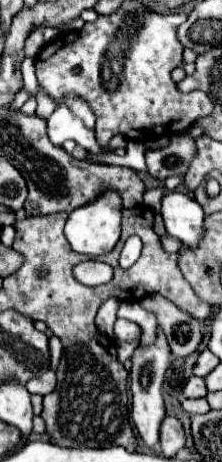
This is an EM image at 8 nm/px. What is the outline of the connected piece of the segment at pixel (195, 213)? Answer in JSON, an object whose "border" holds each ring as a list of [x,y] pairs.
{"border":[[[167,191],[161,201],[161,217],[169,235],[177,237],[185,247],[197,245],[203,235],[201,205],[181,191]]]}

